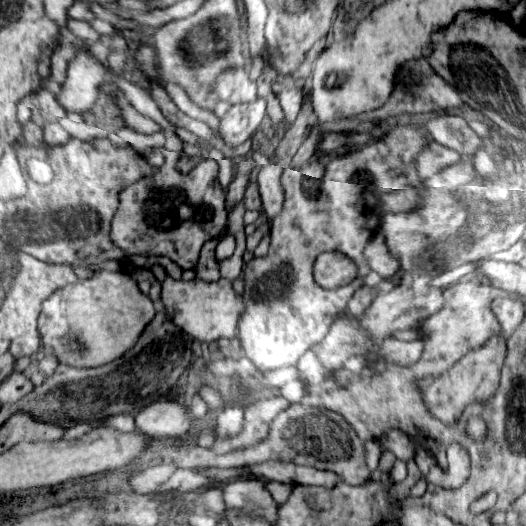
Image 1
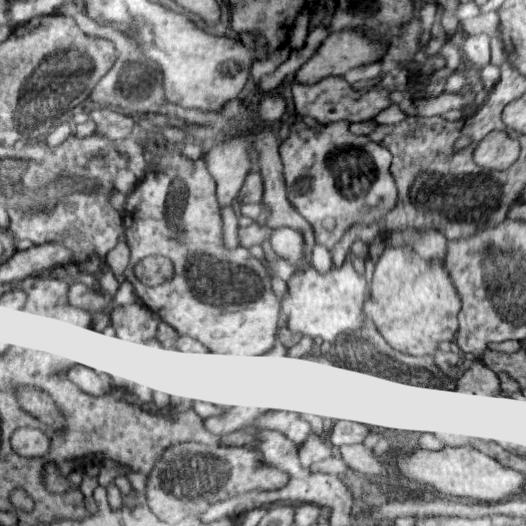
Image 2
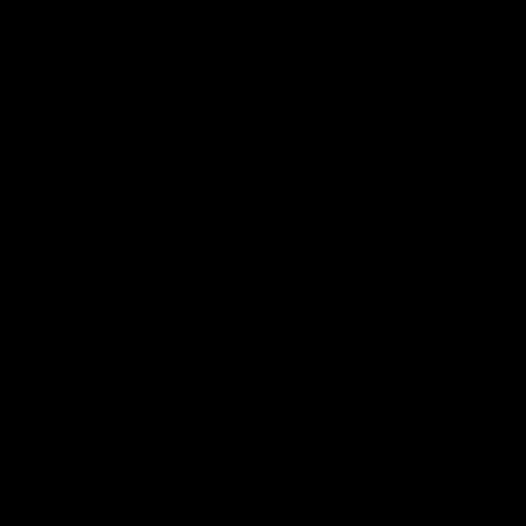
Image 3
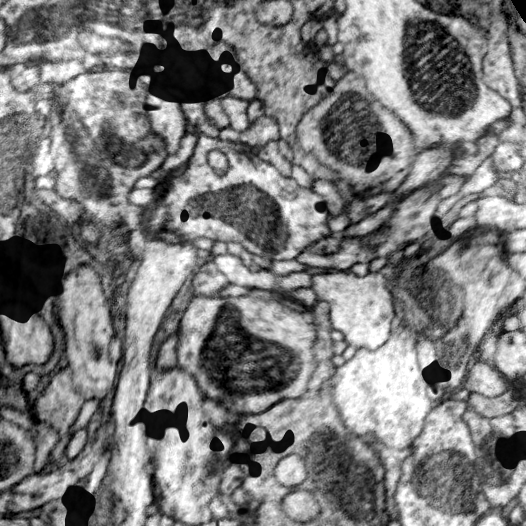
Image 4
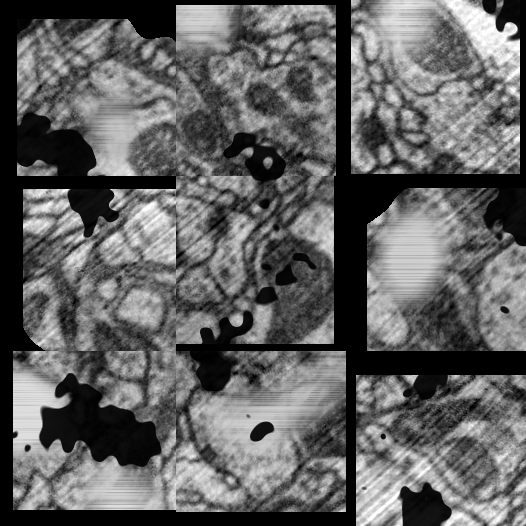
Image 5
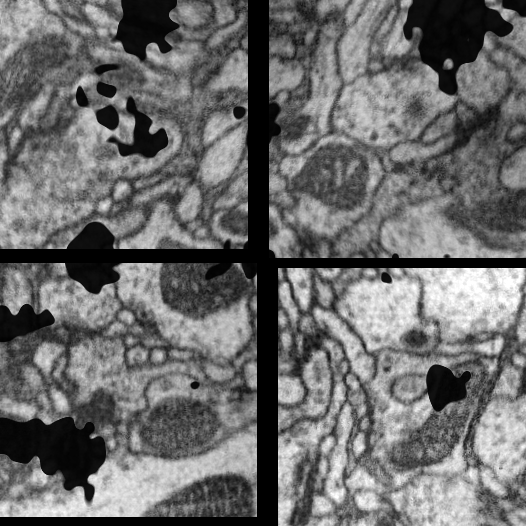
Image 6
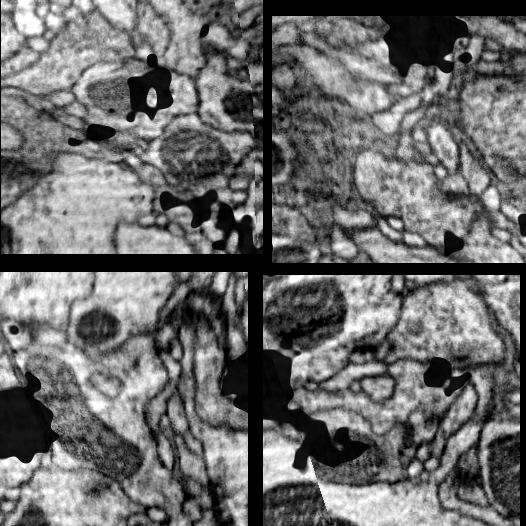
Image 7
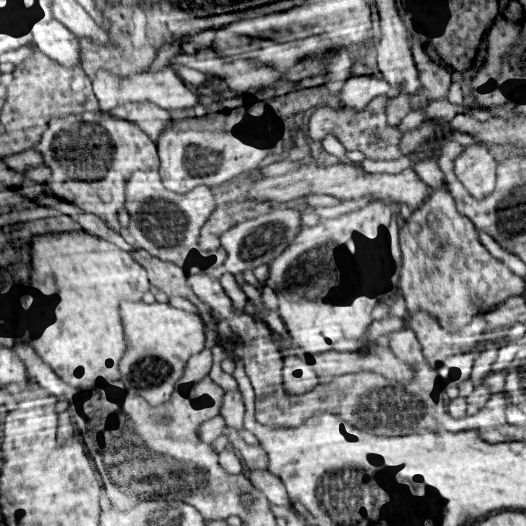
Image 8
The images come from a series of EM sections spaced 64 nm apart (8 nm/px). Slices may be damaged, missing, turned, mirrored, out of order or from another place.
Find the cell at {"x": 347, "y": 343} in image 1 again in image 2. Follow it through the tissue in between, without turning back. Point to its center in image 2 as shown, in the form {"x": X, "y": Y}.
{"x": 168, "y": 337}

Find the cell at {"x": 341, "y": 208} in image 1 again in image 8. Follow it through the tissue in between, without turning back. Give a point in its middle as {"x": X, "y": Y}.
{"x": 328, "y": 278}

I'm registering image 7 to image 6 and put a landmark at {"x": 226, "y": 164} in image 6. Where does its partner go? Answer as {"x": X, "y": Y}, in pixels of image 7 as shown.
{"x": 311, "y": 196}

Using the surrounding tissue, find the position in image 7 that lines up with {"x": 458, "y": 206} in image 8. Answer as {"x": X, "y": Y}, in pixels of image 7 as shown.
{"x": 465, "y": 284}

